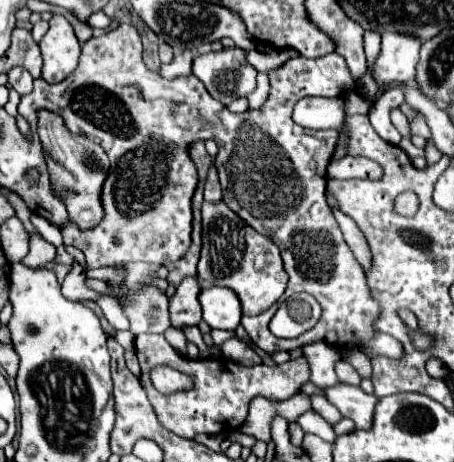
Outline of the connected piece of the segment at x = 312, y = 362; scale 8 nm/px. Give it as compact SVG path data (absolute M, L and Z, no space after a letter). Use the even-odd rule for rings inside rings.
M318 341L313 345L304 347L303 355L305 355L309 371L311 371L311 383L315 383L321 389L337 383L335 363L341 358L339 352L333 351L326 342Z

